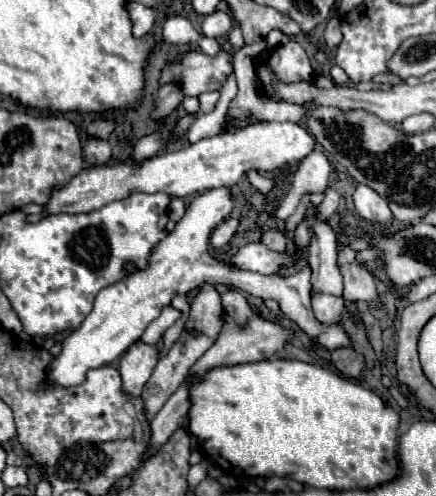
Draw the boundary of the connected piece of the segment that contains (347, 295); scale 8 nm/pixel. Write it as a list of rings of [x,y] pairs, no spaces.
[[[343,248],[337,258],[341,276],[343,276],[343,298],[347,302],[367,302],[373,308],[379,308],[379,296],[375,288],[373,274],[357,262],[357,252],[351,248]]]

